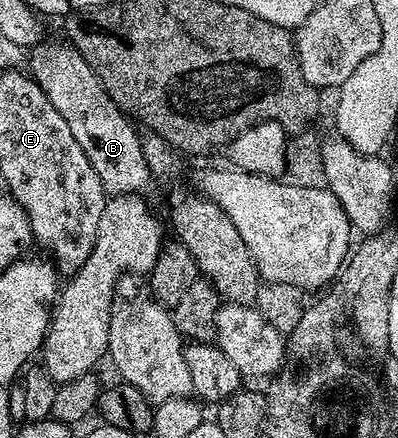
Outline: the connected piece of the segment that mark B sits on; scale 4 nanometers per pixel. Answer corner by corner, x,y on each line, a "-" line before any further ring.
42,40
32,47
27,54
28,73
43,88
47,100
55,104
55,112
63,116
67,128
71,128
71,136
83,148
83,156
91,160
91,168
95,168
95,176
99,176
106,195
144,195
154,176
143,156
138,127
111,100
85,57
72,45
61,42

